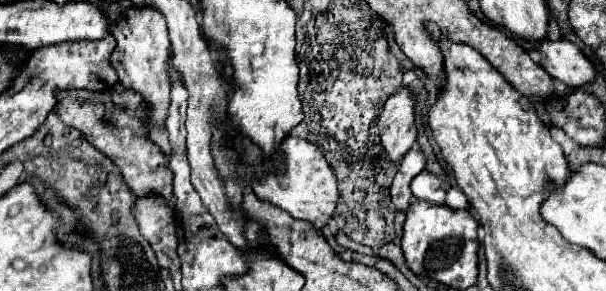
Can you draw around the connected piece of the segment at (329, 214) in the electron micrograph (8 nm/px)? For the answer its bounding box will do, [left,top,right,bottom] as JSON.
[253,136,339,228]

